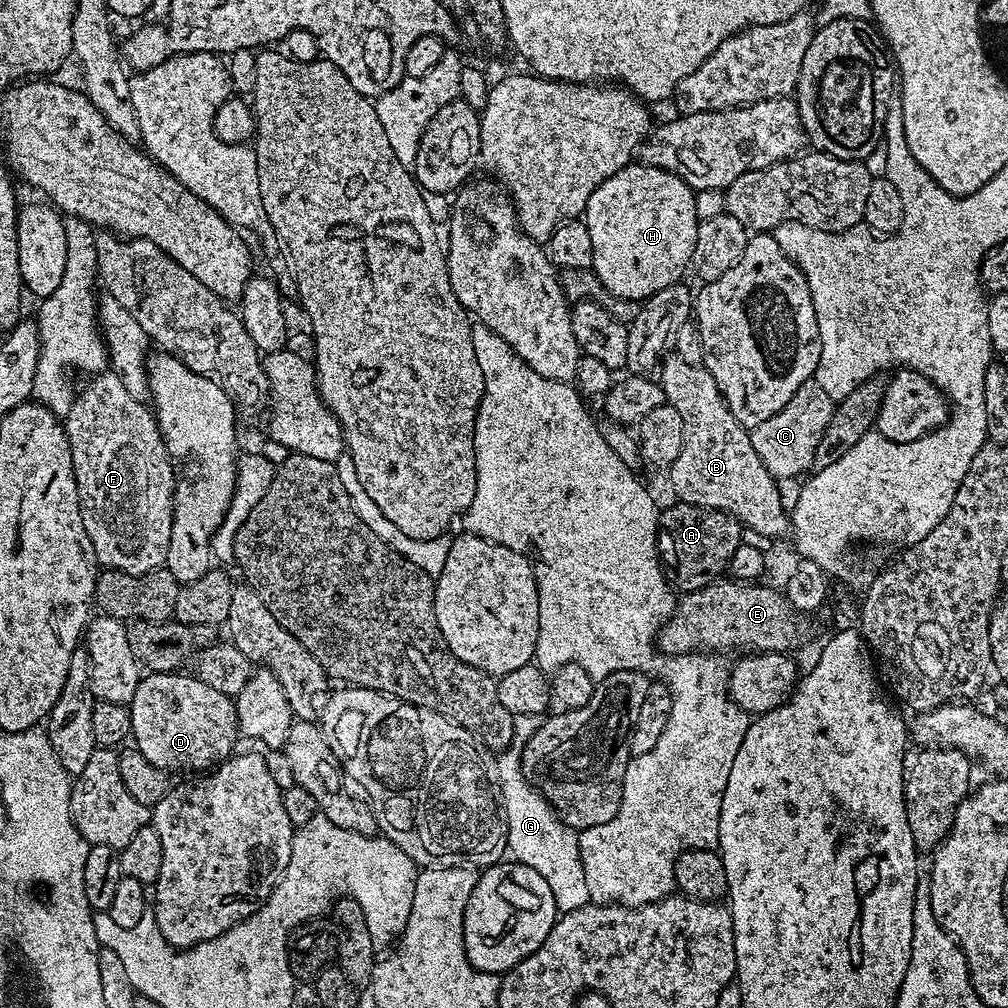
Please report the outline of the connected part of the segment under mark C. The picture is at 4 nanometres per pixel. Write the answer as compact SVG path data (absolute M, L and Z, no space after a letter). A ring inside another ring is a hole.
M813 378L802 382L802 386L794 390L794 398L790 398L790 402L786 402L778 414L770 414L766 422L758 422L758 426L751 428L748 434L750 442L758 458L762 458L762 466L766 466L777 481L785 482L791 476L803 477L812 468L818 442L822 442L826 426L830 426L833 407L834 402L830 394L826 394L824 385Z

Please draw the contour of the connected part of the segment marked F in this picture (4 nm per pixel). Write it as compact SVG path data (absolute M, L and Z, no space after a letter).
M105 370L89 380L92 381L84 389L75 393L73 404L62 420L70 442L82 522L101 569L113 568L135 576L146 574L155 568L163 568L170 550L172 499L178 479L174 461L164 446L151 407L144 400L136 400L134 394L122 386L115 372Z

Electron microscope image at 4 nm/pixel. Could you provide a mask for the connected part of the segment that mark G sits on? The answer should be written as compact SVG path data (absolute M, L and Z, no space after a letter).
M516 715L512 718L512 738L495 757L498 780L502 790L504 816L507 818L506 848L517 863L530 866L548 883L559 913L578 910L591 901L586 874L582 867L579 833L560 820L545 798L525 778L521 770L521 756L526 742L536 728L520 728L524 720L535 720L536 715Z

